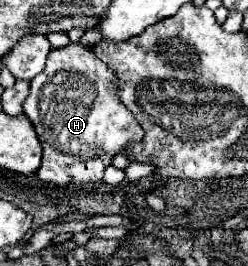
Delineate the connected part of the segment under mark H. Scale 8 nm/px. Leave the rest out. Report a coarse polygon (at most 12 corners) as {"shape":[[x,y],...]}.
{"shape":[[49,51],[25,115],[41,181],[99,181],[143,129],[113,71]]}

